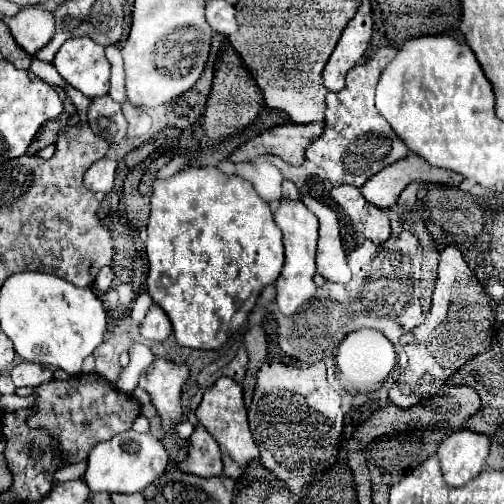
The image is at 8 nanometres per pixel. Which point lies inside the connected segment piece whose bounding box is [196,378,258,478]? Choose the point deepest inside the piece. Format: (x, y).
(222, 412)

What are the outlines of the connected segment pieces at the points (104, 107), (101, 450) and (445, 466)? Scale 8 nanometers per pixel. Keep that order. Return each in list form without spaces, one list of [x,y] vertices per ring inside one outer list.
[[[108,96],[94,98],[88,108],[88,124],[92,132],[104,138],[108,144],[120,142],[126,138],[126,120],[122,116],[120,104]]]
[[[126,430],[92,448],[84,480],[92,492],[132,494],[142,492],[156,478],[160,478],[166,472],[166,466],[168,466],[168,452],[164,450],[158,438],[154,438],[152,434],[138,434],[134,430]]]
[[[456,430],[438,448],[442,474],[450,486],[462,486],[476,478],[488,458],[490,438],[472,430]]]

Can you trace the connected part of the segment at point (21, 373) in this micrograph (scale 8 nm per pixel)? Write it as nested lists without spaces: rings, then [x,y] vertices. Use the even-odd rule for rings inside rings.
[[[20,362],[10,370],[10,376],[16,386],[40,386],[48,380],[52,380],[52,370],[44,366],[36,366],[34,362]]]

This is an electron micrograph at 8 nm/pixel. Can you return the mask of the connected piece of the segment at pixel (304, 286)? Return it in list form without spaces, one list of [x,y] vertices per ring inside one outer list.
[[[282,200],[278,212],[274,214],[276,226],[284,234],[284,248],[286,248],[286,262],[282,268],[280,278],[276,280],[276,306],[284,316],[292,316],[302,304],[306,304],[310,298],[314,298],[318,286],[314,282],[316,272],[316,240],[318,240],[318,222],[312,212],[306,210],[306,206],[298,202]]]

